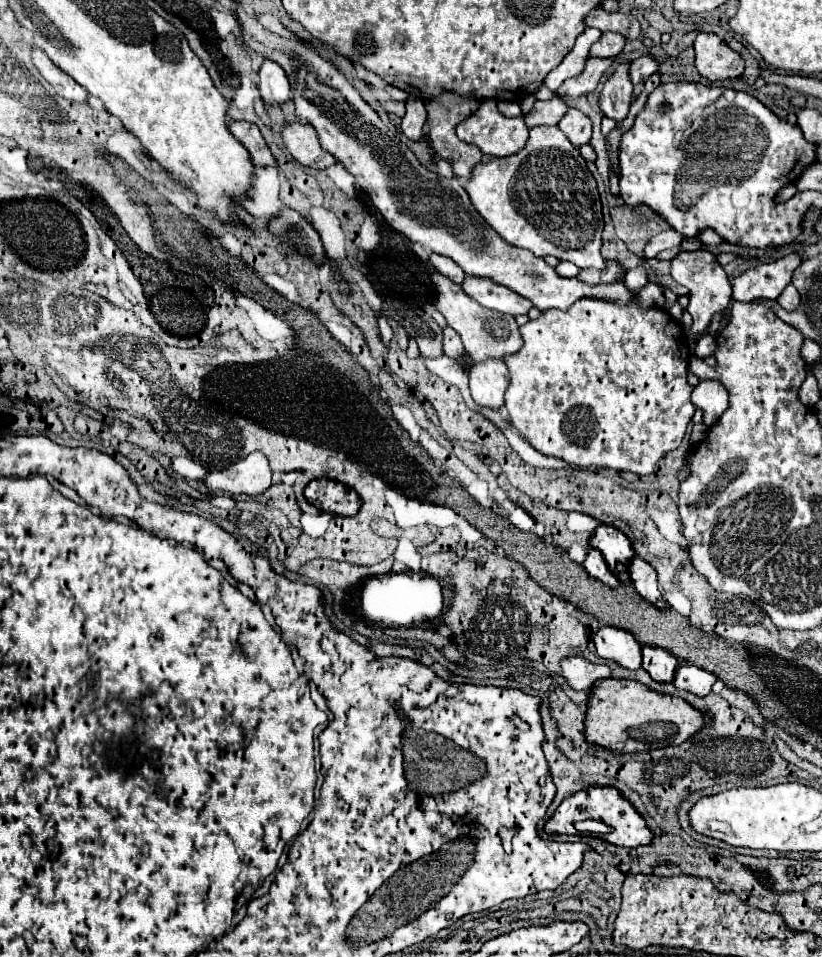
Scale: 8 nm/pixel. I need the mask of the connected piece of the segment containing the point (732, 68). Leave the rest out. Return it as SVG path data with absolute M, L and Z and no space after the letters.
M698 33L694 51L698 73L710 81L736 79L744 71L744 59L714 33Z

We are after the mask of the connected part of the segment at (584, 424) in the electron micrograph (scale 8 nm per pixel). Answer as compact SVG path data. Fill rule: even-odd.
M582 297L582 301L576 301L568 311L550 309L542 313L538 319L528 321L520 327L524 345L518 353L506 355L504 363L510 371L510 387L506 391L506 409L510 413L512 427L518 429L518 433L540 453L548 457L558 457L566 461L568 465L576 469L614 469L614 471L632 471L636 475L648 475L654 471L656 463L672 449L678 449L682 443L682 437L686 433L686 427L696 411L694 403L690 401L692 385L688 383L688 357L690 347L688 339L668 311L662 307L658 309L642 309L642 305L610 305L610 301L590 301L590 297Z

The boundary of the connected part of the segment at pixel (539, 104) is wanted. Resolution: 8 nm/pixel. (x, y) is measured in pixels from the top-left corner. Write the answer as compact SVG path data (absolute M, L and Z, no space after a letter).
M560 97L548 99L548 101L536 101L532 111L524 115L526 125L538 127L538 125L556 125L560 121L560 117L566 113L566 103Z

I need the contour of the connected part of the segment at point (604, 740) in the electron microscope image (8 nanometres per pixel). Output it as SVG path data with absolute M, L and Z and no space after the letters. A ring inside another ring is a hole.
M602 679L594 685L588 715L586 739L614 753L646 753L660 747L680 745L710 725L710 713L690 707L680 697L662 695L630 679Z

